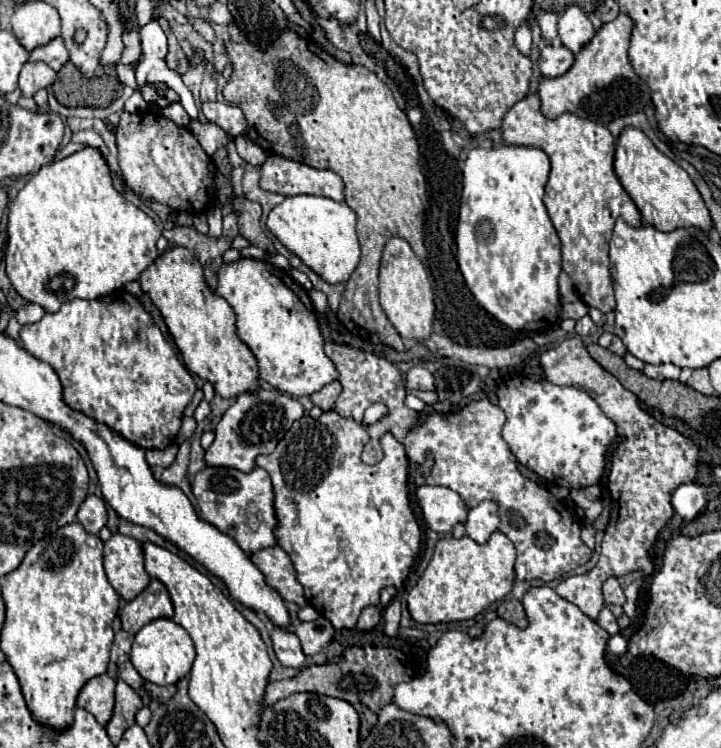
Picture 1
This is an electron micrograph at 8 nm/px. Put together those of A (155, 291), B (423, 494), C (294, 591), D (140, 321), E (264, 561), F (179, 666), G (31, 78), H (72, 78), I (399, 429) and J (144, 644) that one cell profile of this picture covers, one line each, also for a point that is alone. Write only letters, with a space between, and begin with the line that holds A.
A
B
C E
D
F J
G
H
I

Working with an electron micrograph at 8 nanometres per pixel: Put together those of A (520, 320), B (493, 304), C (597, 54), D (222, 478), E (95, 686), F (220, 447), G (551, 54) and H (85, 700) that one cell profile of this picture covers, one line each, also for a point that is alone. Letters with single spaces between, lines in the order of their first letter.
A B
C
D
E H
F
G

